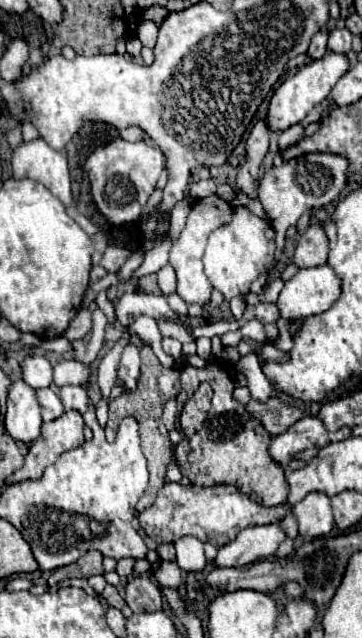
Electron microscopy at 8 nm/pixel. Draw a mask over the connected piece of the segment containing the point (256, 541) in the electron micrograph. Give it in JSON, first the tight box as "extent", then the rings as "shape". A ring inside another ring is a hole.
{"extent":[215,522,287,568],"shape":[[[279,522],[267,524],[267,526],[243,528],[231,544],[219,548],[215,564],[243,568],[243,566],[255,564],[257,560],[267,560],[275,556],[279,544],[285,538],[287,534]]]}

